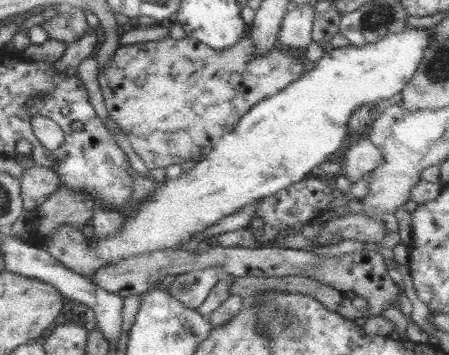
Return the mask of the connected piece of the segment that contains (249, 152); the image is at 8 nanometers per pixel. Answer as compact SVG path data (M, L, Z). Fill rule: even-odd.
M410 27L405 29L403 32L386 34L382 39L376 40L371 44L366 44L363 46L347 45L344 47L334 48L330 52L324 52L322 57L316 62L315 66L311 70L304 72L295 82L288 84L281 92L274 94L273 97L266 98L265 100L259 101L257 105L253 106L250 109L249 113L246 113L245 116L237 124L237 128L234 129L231 133L225 133L218 141L218 144L214 146L214 149L209 153L209 156L203 161L196 163L196 166L191 170L185 170L181 178L168 178L165 180L165 185L163 188L157 188L155 195L151 199L147 199L145 203L137 205L135 211L128 211L129 207L124 210L127 213L127 223L123 227L123 231L119 231L117 235L111 237L97 237L98 243L91 243L92 247L99 254L99 258L107 260L109 265L115 266L131 260L135 255L139 254L149 254L153 253L154 250L161 249L175 249L175 248L186 248L190 245L195 245L195 240L197 234L215 226L217 222L233 214L238 209L243 208L247 204L255 203L258 200L261 200L266 197L273 197L275 194L282 192L288 186L291 186L294 182L299 182L300 180L305 179L307 176L310 176L310 171L323 164L327 161L327 158L331 156L334 152L337 152L345 140L345 136L348 134L348 120L351 118L351 115L355 110L361 108L362 106L369 104L376 104L381 102L381 100L387 100L395 94L399 94L408 82L411 80L411 77L415 74L421 59L423 58L425 50L430 43L430 36L432 36L431 29L426 29L425 27Z

